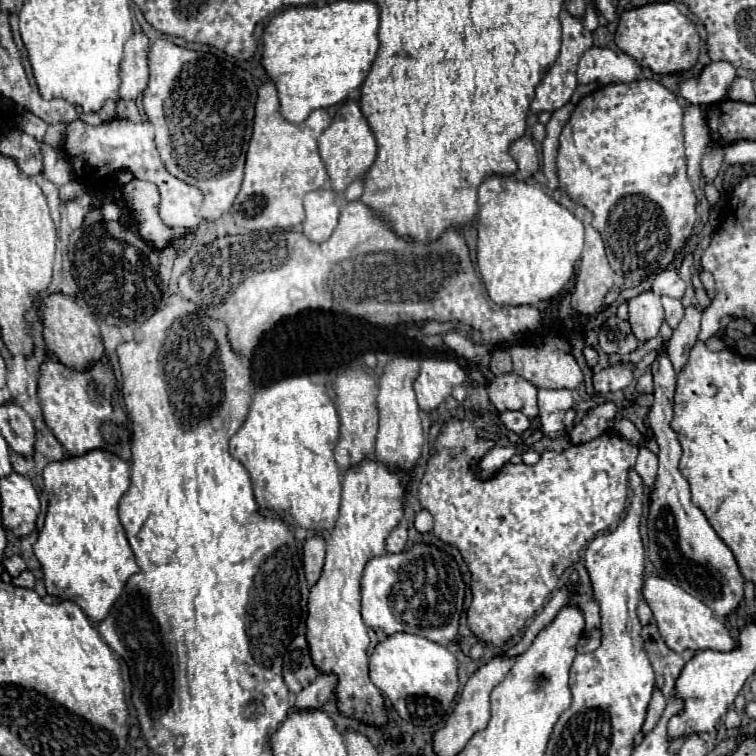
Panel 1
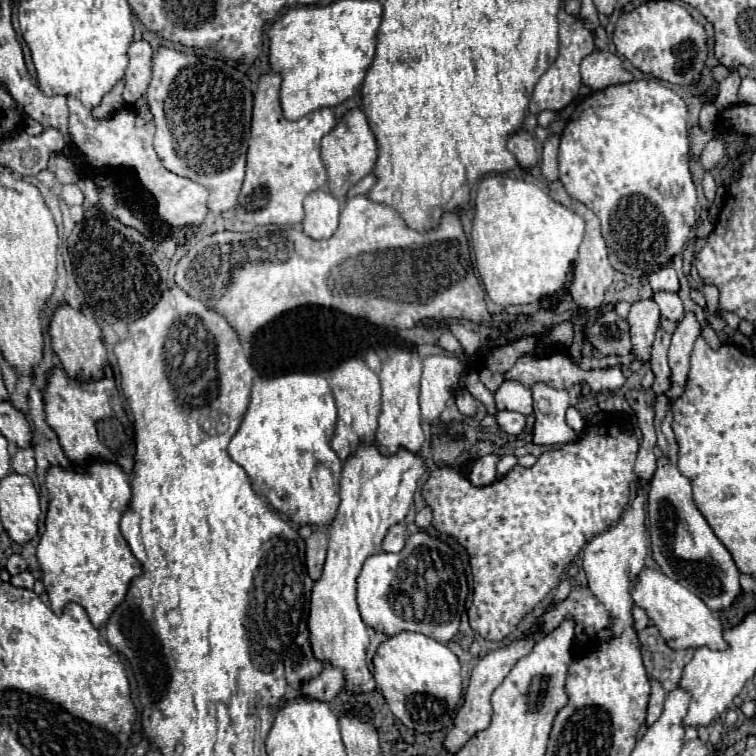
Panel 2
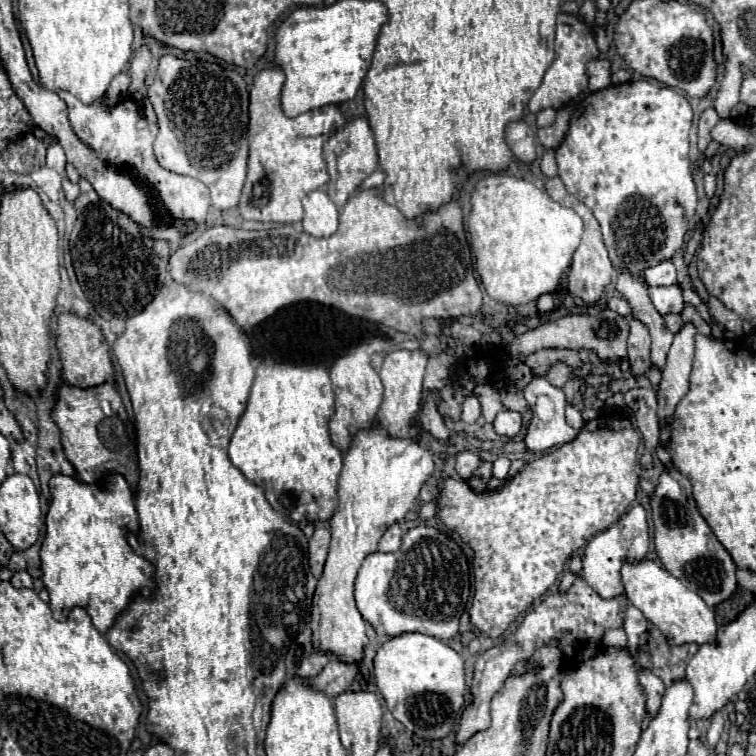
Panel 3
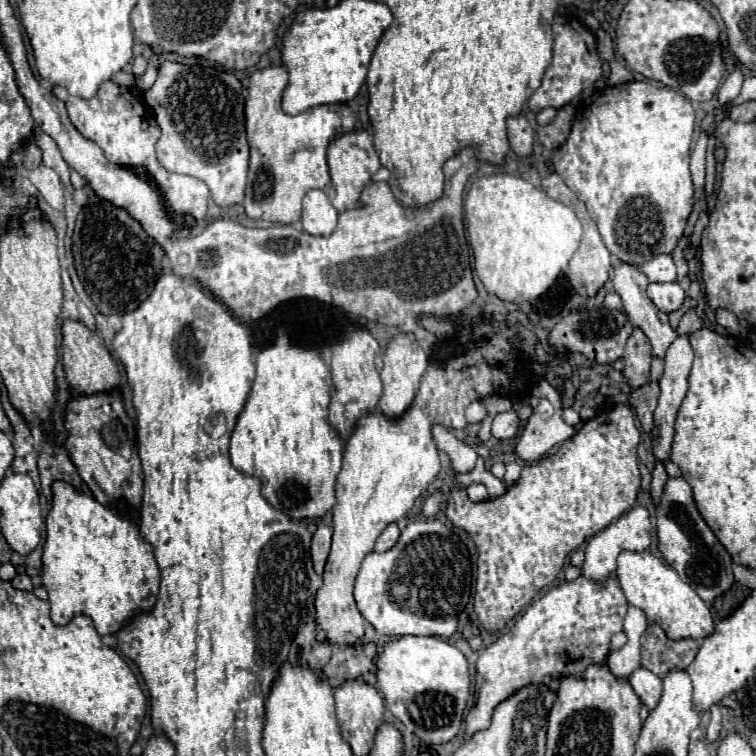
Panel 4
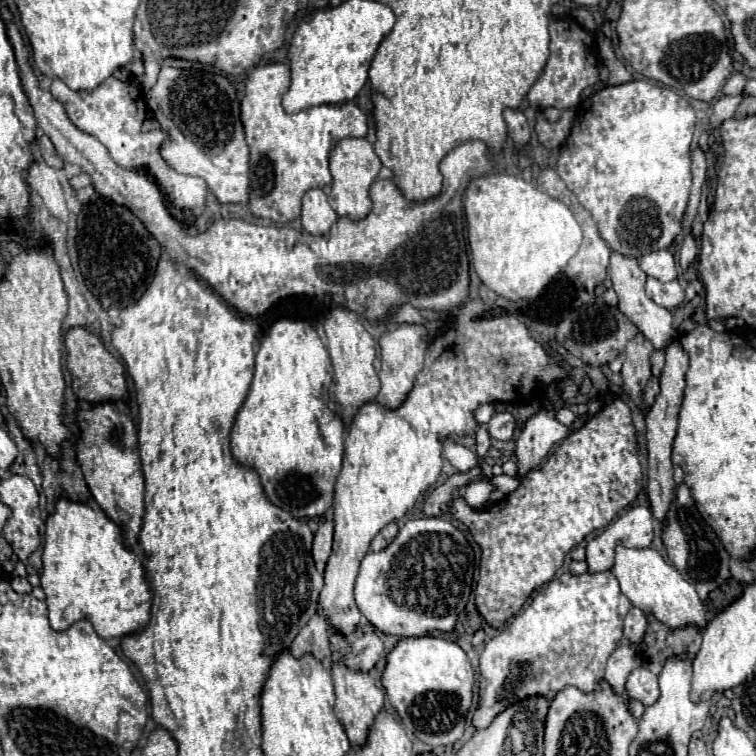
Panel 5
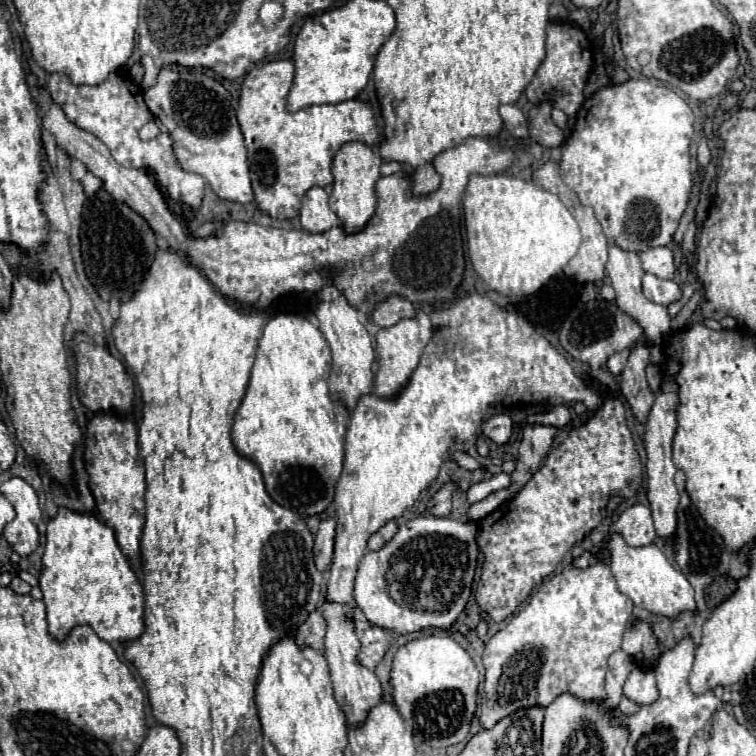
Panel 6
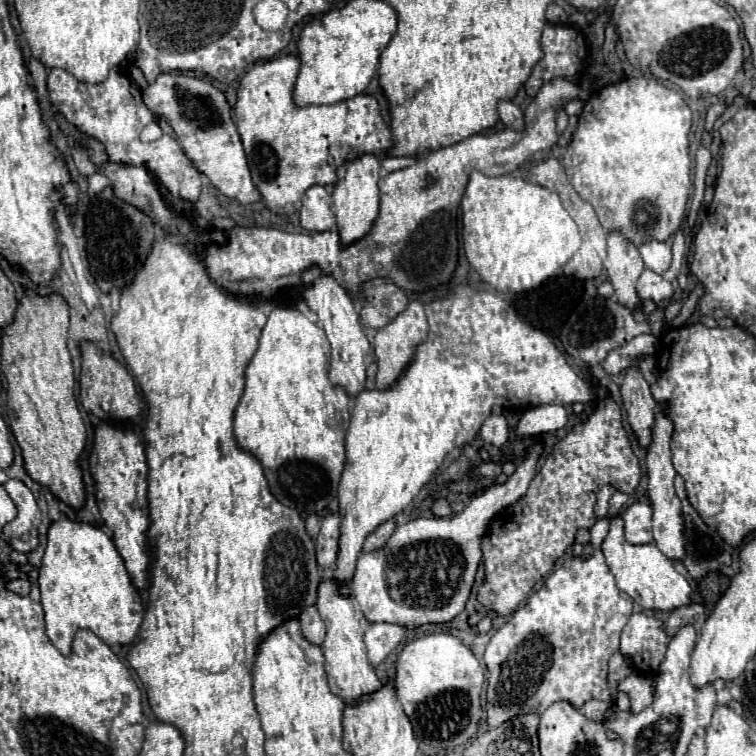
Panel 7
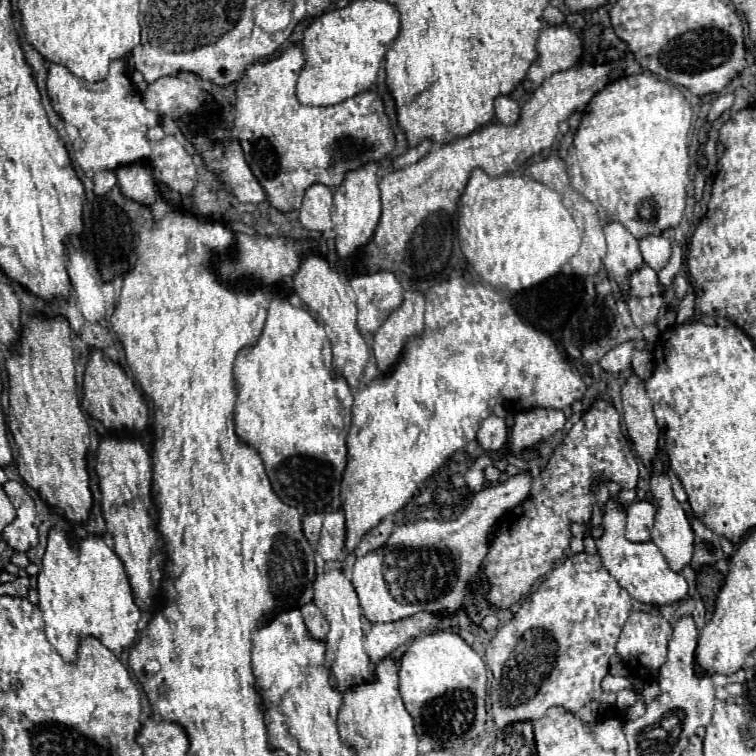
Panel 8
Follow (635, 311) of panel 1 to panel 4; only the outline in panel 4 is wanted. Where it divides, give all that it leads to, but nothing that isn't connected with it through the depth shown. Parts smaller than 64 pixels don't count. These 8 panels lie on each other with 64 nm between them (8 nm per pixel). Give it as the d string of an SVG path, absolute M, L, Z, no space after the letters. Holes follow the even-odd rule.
M636 328L626 342L624 352L626 366L622 370L630 388L640 388L650 380L650 360L652 360L652 346L646 334L642 334L642 330Z

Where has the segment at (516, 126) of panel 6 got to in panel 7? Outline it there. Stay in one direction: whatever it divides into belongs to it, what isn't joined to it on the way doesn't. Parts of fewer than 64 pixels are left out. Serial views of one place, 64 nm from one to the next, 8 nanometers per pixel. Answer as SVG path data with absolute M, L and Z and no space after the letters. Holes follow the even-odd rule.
M500 100L498 102L498 114L500 114L500 122L512 130L522 130L524 126L524 114L522 110L510 102L510 100Z

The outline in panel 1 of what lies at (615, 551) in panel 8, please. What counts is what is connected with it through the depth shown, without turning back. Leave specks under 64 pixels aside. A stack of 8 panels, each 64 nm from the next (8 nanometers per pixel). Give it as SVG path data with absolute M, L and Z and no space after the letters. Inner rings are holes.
M648 576L642 586L642 598L648 602L664 642L674 652L684 652L686 648L692 648L692 650L710 648L710 650L728 652L736 646L736 640L732 640L724 622L716 618L714 612L704 602L690 596L686 590L672 584L670 580L660 578L660 576Z

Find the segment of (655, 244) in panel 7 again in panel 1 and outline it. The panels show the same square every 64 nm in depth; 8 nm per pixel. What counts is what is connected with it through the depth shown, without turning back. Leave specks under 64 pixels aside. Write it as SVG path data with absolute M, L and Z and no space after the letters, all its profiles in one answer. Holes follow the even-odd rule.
M672 268L662 270L652 282L652 292L658 294L658 296L666 294L666 296L672 296L672 298L682 298L684 288L686 288L684 282L680 280L676 270L672 270Z

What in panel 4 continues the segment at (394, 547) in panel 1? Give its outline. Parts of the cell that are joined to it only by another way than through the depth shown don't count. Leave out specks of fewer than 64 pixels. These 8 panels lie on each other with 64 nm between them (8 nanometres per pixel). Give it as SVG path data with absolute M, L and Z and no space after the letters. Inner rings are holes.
M390 524L390 526L386 526L386 530L384 530L384 532L378 536L378 540L376 540L374 552L390 550L390 546L394 546L394 542L398 540L398 534L400 534L400 530L398 530L398 526L396 526L396 524Z

